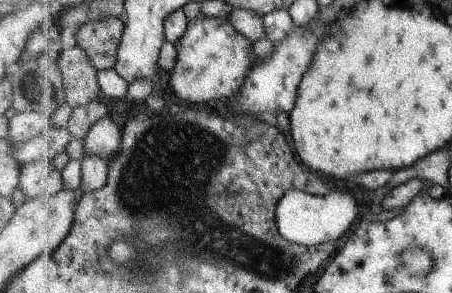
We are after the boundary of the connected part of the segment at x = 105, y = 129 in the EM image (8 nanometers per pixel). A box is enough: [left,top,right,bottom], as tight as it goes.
[86,115,123,160]

